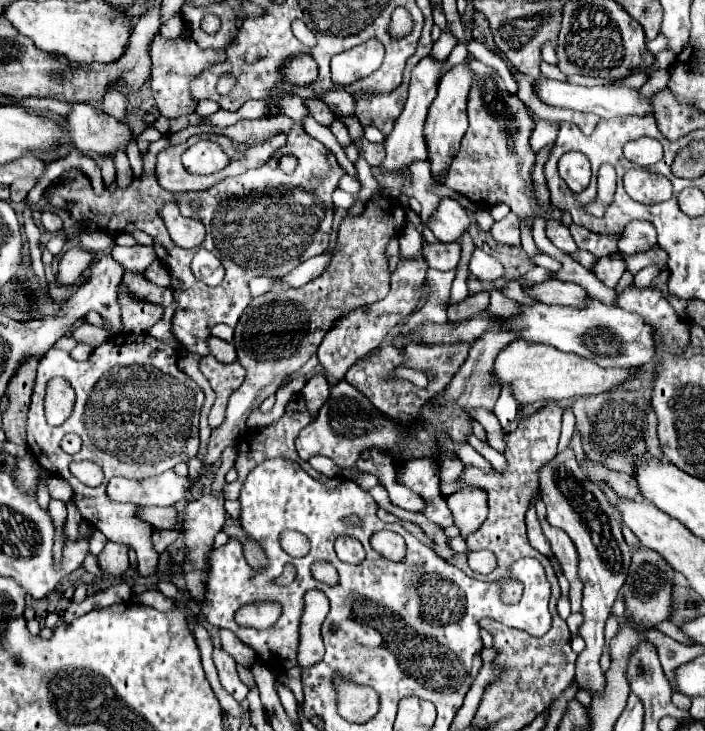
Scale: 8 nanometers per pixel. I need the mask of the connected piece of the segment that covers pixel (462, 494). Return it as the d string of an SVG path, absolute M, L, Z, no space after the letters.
M462 488L448 498L448 508L454 514L456 526L460 526L462 538L466 538L486 520L486 492L482 488Z

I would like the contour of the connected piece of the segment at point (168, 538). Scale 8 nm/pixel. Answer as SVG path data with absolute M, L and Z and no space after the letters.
M182 528L171 530L156 530L152 534L152 544L154 549L161 554L169 545L176 540L184 538L184 531Z

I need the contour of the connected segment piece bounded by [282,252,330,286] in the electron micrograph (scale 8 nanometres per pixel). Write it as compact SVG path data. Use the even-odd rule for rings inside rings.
M324 252L320 256L314 256L302 264L298 264L292 272L288 272L286 276L282 276L288 286L300 286L300 284L306 284L310 282L312 278L318 276L318 272L322 272L326 268L326 264L330 262L330 252Z

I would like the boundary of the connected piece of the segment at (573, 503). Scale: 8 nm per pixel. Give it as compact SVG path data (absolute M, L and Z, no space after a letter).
M566 448L558 454L550 464L540 470L540 490L542 502L546 504L546 518L552 526L562 528L578 550L578 576L584 582L584 596L582 596L582 616L584 622L578 628L578 634L586 642L586 648L578 654L576 660L576 684L580 690L590 694L604 692L606 688L606 674L600 668L600 656L606 646L604 640L604 622L612 610L612 604L626 582L626 572L630 568L630 548L624 542L620 522L608 498L600 486L590 484L584 476L582 468L576 462L574 450Z

